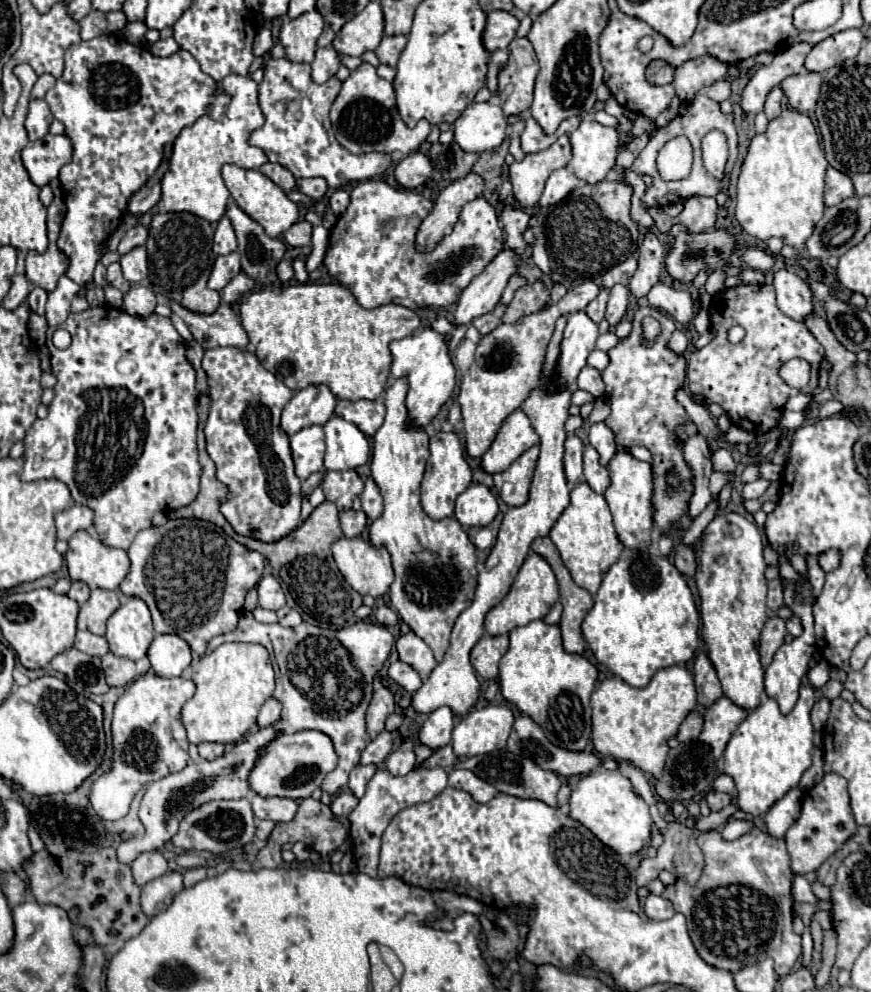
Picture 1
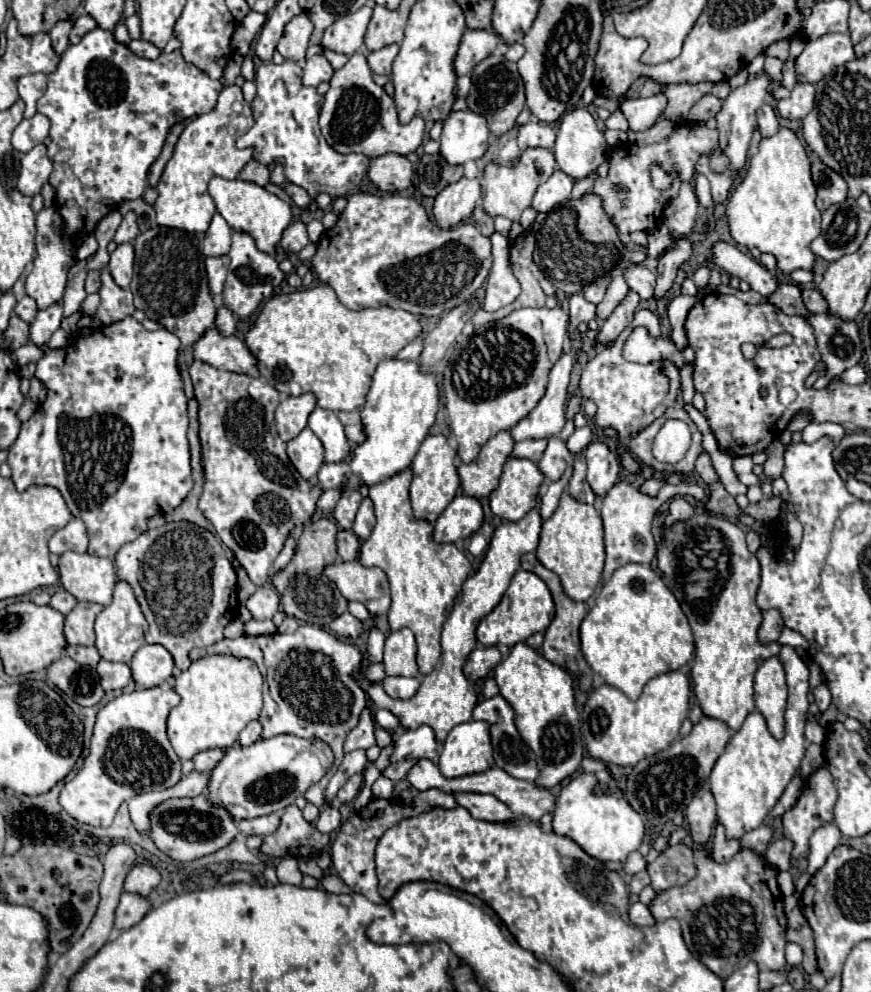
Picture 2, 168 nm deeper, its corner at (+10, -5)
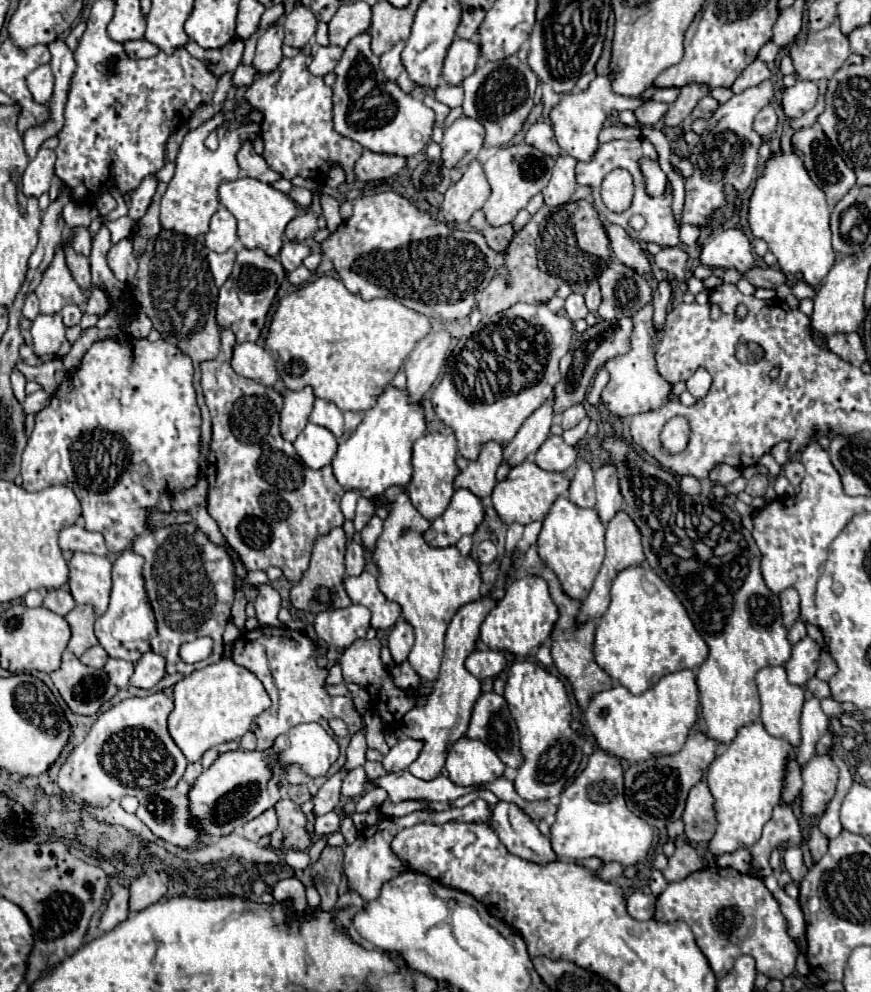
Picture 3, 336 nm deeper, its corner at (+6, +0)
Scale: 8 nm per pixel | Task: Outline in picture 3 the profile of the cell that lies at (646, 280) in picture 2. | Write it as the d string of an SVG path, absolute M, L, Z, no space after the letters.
M610 223L604 225L604 229L610 241L610 249L618 261L622 261L628 267L636 267L636 271L640 271L642 275L650 273L650 261L646 259L646 253L642 251L640 243L624 231L624 227Z

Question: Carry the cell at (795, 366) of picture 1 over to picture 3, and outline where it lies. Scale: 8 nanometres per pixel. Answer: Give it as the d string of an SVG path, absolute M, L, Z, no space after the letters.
M752 267L744 271L742 277L748 279L754 287L766 287L766 289L778 289L782 283L792 285L780 269L772 269L772 267Z

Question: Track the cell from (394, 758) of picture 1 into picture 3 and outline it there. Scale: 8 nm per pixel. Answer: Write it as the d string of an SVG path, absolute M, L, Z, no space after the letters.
M372 787L368 789L356 803L356 811L358 813L368 813L372 811L374 807L380 807L384 801L386 801L388 795L384 795L384 791L380 791L380 787Z

